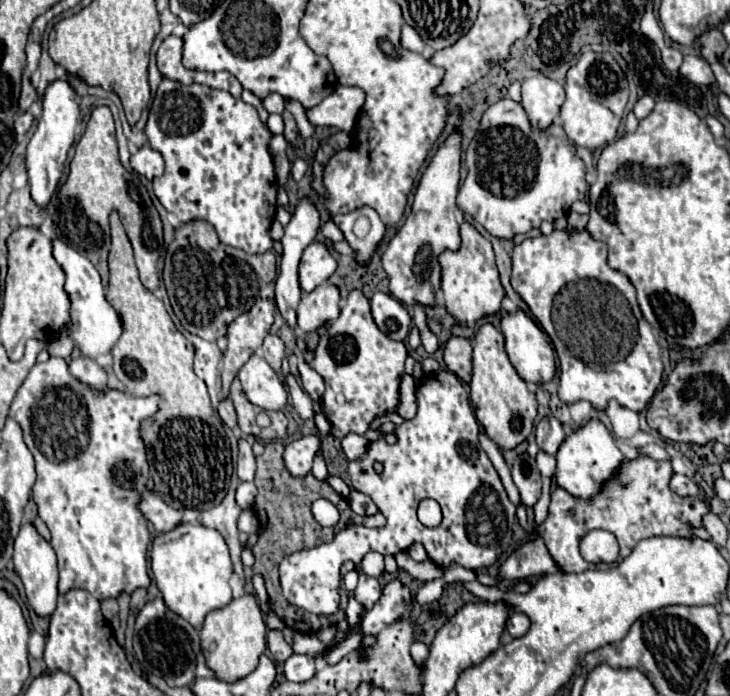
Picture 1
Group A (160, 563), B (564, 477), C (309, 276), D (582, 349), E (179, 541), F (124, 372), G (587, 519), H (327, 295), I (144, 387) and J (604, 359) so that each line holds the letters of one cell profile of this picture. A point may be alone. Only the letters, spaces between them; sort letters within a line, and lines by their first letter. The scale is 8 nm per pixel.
A E
B
C
D J
F I
G
H

